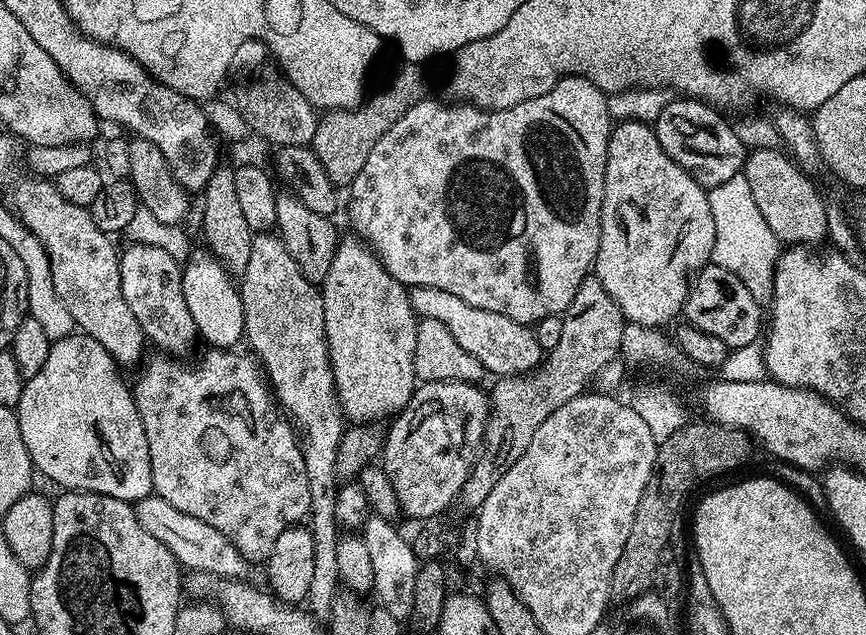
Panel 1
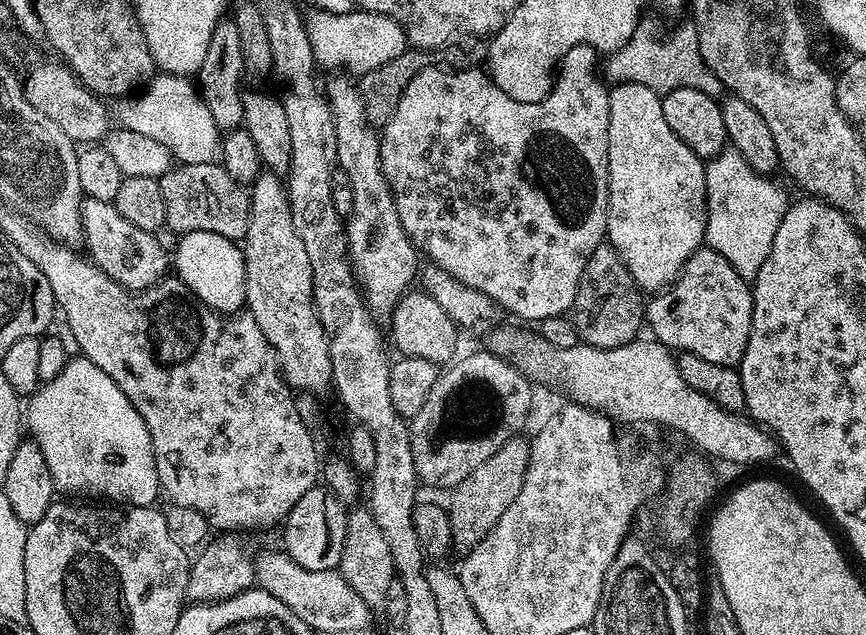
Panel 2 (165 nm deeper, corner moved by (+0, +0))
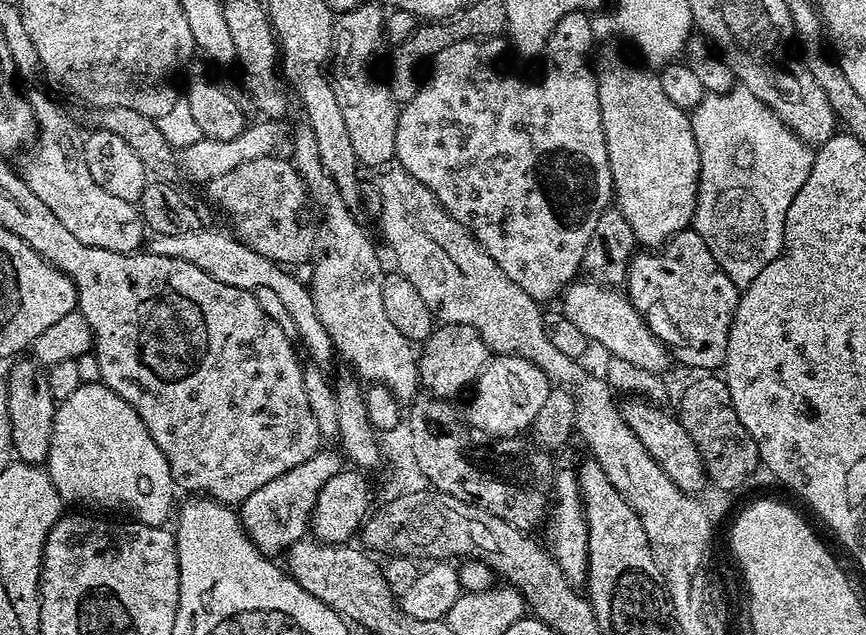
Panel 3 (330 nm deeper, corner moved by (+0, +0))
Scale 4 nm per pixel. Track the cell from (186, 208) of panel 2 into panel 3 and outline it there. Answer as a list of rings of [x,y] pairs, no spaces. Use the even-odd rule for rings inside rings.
[[[273,154],[243,162],[206,184],[208,196],[232,223],[231,231],[250,250],[281,266],[311,261],[318,248],[318,224],[308,188],[291,159]]]

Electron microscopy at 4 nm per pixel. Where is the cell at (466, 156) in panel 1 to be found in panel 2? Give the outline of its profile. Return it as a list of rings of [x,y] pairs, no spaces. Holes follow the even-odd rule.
[[[579,44],[566,50],[566,54],[560,59],[547,98],[533,104],[514,102],[514,98],[502,94],[500,87],[483,67],[455,70],[443,66],[423,68],[418,70],[418,74],[414,74],[414,78],[410,78],[410,86],[406,86],[402,98],[398,98],[398,110],[394,110],[394,114],[379,133],[382,174],[386,174],[386,182],[392,191],[398,210],[398,222],[402,222],[402,230],[406,230],[413,246],[423,255],[425,252],[435,267],[446,270],[446,274],[458,278],[458,282],[486,294],[486,298],[496,303],[497,308],[505,313],[513,312],[520,322],[539,322],[551,316],[565,315],[578,294],[578,282],[582,278],[582,270],[586,270],[586,262],[590,262],[590,254],[594,254],[599,244],[606,240],[610,106],[608,88],[598,71],[596,59],[598,53],[589,44]]]

